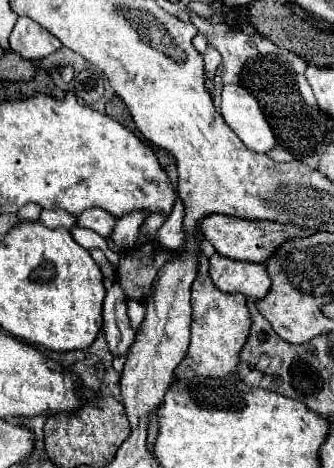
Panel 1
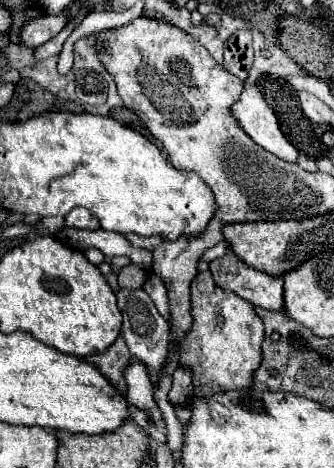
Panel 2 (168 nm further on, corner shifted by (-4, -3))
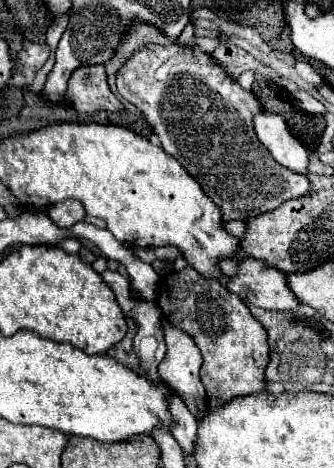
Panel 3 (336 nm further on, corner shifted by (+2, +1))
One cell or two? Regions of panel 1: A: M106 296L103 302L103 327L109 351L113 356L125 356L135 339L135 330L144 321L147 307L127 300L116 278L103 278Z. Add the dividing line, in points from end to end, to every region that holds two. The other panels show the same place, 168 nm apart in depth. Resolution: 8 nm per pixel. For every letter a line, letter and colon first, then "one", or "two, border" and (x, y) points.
A: two, border (127, 300), (125, 303), (127, 316), (130, 326), (134, 330)

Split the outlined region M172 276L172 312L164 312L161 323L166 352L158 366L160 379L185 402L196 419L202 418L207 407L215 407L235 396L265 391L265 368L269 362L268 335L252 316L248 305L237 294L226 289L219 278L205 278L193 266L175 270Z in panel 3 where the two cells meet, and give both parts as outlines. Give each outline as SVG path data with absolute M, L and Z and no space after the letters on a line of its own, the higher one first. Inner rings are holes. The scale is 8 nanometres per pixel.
M193 266L175 270L172 276L172 312L164 312L163 320L182 329L192 337L202 354L199 375L207 394L207 407L215 407L235 396L246 396L265 391L265 368L269 362L268 335L264 327L252 316L248 305L237 294L226 289L219 278L205 278Z
M162 320L161 327L164 330L167 349L158 366L158 375L163 383L175 392L175 395L182 398L187 409L190 409L190 413L194 414L196 419L200 419L207 410L207 394L201 382L201 375L199 375L203 363L200 349L192 337L182 332L182 329L172 326L165 320Z

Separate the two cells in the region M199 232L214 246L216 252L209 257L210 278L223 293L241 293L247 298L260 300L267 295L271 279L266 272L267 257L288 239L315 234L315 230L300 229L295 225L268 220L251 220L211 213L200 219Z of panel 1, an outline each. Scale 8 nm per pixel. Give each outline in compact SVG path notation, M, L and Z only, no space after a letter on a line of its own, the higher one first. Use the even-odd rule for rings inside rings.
M211 213L200 219L199 232L214 246L217 253L224 254L235 261L249 261L265 264L267 257L273 255L274 250L288 239L315 234L315 230L300 229L295 225L282 224L268 220L251 220L232 217L218 213Z
M217 252L209 257L209 262L210 278L223 293L241 293L247 298L260 300L271 287L263 263L235 261Z

